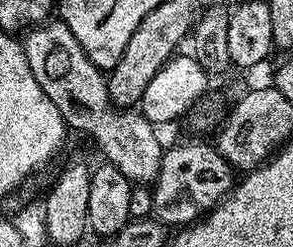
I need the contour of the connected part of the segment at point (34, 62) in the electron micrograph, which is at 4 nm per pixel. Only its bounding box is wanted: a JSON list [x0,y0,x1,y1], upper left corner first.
[23,20,163,184]

